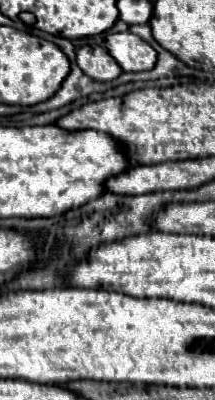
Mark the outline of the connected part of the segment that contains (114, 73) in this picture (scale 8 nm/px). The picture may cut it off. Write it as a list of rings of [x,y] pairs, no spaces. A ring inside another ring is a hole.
[[[81,47],[77,51],[77,63],[95,81],[113,81],[123,73],[105,47]]]

